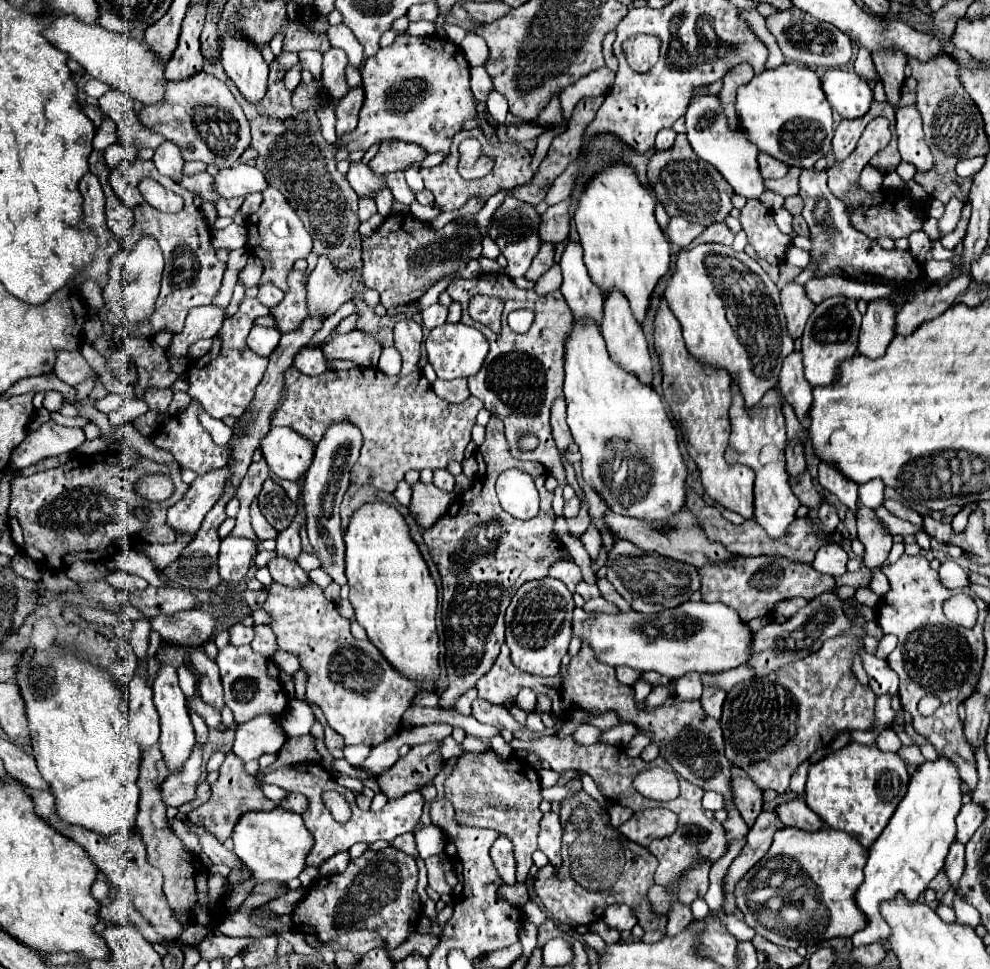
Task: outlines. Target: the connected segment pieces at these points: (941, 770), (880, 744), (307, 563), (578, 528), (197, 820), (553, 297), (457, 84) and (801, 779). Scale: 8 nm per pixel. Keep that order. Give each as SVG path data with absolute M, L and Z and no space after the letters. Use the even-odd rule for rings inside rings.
M937 756L935 762L923 762L911 774L907 794L891 816L889 824L869 848L865 864L865 882L855 894L857 906L867 916L865 930L853 934L853 946L865 946L881 942L889 936L889 926L879 916L879 902L893 898L901 892L905 898L917 900L929 882L943 868L943 860L949 846L955 842L955 816L961 810L961 778L959 768L945 756Z
M889 728L885 734L881 734L881 738L877 740L877 748L879 750L887 750L887 752L897 752L899 748L901 748L903 744L901 744L901 740L899 740L899 736Z
M301 552L301 554L299 554L299 558L297 558L297 562L299 562L299 566L301 566L305 572L311 572L311 570L319 568L317 558L315 558L313 554L307 554L307 552Z
M582 500L581 509L576 518L580 518L579 520L572 519L569 522L569 527L573 535L579 535L584 533L588 526L590 525L590 517L589 517L589 506L587 500Z
M229 752L225 756L225 762L219 768L219 778L215 784L211 784L211 798L199 806L197 810L189 812L189 820L193 824L197 824L199 828L207 830L209 834L213 834L219 842L225 842L231 836L233 826L237 824L239 816L249 812L249 810L271 810L275 806L275 802L267 800L265 794L261 792L261 788L255 782L255 776L247 774L243 768L243 760L239 756L235 756L233 752Z
M481 274L473 280L453 280L447 286L447 292L453 300L461 302L463 306L463 316L461 322L467 326L475 326L485 334L489 340L489 354L477 374L469 378L469 390L473 396L483 400L485 408L503 420L505 424L505 436L509 440L511 454L519 460L537 460L547 466L549 472L551 466L557 466L559 462L559 452L555 448L553 436L551 436L551 426L549 426L549 414L553 400L563 396L563 340L565 334L569 332L573 314L559 290L547 294L547 296L537 296L535 290L521 290L513 284L513 280L505 274ZM475 294L497 294L497 298L503 300L505 310L501 316L501 332L495 334L491 328L475 322L467 308L469 300ZM519 308L531 308L535 312L535 320L525 334L515 334L507 326L507 314ZM525 434L535 434L539 438L537 450L523 452L519 448L519 440Z
M399 34L395 42L387 48L381 48L375 56L367 58L367 62L361 68L363 76L363 92L365 92L365 102L359 112L359 124L345 138L347 150L369 150L373 144L381 144L387 140L399 140L399 142L409 142L417 144L427 150L427 154L443 152L449 156L451 140L453 136L463 128L465 120L471 120L477 116L475 108L475 96L471 92L471 76L469 76L469 64L463 56L463 52L445 36L409 36L409 34Z
M804 762L799 766L799 768L794 772L790 780L790 789L796 794L803 794L805 791L805 785L808 775L808 768L810 762Z

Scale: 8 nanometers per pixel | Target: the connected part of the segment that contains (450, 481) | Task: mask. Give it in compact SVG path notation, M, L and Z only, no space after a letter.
M435 470L435 486L443 492L451 492L455 486L455 478L447 470Z

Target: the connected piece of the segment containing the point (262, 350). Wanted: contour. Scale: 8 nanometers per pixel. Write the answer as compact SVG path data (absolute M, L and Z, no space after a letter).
M255 326L255 328L251 328L251 332L249 332L247 346L249 346L255 354L267 358L267 356L277 348L279 338L281 338L281 334L279 334L275 328Z

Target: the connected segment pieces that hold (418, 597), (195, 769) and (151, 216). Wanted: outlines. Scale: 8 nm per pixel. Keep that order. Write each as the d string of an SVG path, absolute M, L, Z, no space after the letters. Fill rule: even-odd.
M367 502L353 512L343 540L347 548L345 574L351 588L349 602L367 638L401 674L415 682L435 682L439 678L439 636L435 630L437 586L419 546L411 538L411 528L403 514L387 502Z
M197 742L193 746L191 756L185 760L179 772L171 772L159 786L159 792L163 796L165 806L175 806L179 808L181 804L189 802L195 798L195 786L201 774L201 744Z
M137 158L137 162L133 162L133 166L119 166L117 170L111 172L109 184L117 192L117 196L121 198L121 202L127 208L131 208L133 214L135 214L135 224L129 230L129 236L123 238L123 242L137 242L145 234L147 236L155 236L157 242L159 242L159 246L161 246L161 250L163 250L163 256L165 256L165 270L163 270L163 280L161 280L161 294L159 294L155 312L153 312L151 318L145 320L145 324L137 326L137 330L135 330L133 336L141 336L141 338L151 340L161 330L171 332L171 334L179 334L183 330L185 316L191 312L191 308L211 304L213 296L217 294L217 290L221 286L225 264L221 264L215 258L215 248L213 248L213 244L209 240L211 228L205 222L201 210L195 208L195 204L193 204L193 192L185 190L175 180L161 176L157 172L157 168L153 166L151 160ZM143 178L153 178L159 184L163 184L165 188L173 190L175 194L181 194L183 200L185 200L183 210L177 212L177 214L165 214L165 212L159 212L153 206L149 206L143 200L143 196L141 196L141 192L137 188ZM173 234L177 234L177 238L173 238Z

